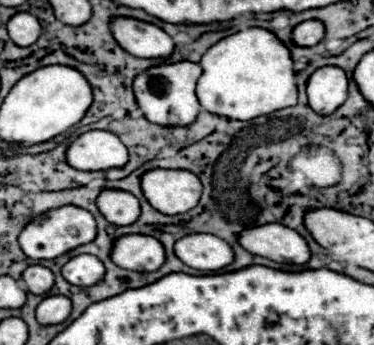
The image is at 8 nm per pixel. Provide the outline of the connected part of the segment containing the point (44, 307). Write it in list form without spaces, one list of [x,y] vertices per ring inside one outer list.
[[[47,296],[37,306],[35,314],[37,314],[37,322],[43,326],[59,324],[71,314],[71,300],[67,296]]]

